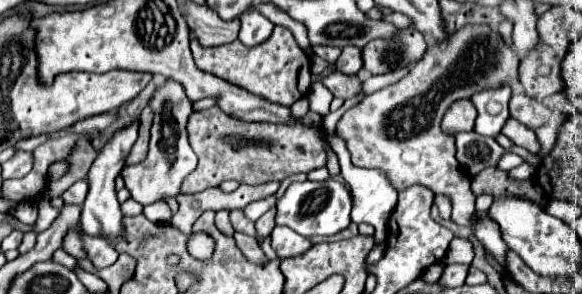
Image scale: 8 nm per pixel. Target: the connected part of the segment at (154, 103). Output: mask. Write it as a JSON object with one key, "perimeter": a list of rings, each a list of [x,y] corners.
{"perimeter":[[[168,77],[160,87],[156,87],[148,105],[152,107],[152,113],[154,113],[148,157],[138,165],[126,165],[120,173],[132,199],[142,205],[150,205],[166,195],[170,197],[178,195],[180,183],[184,181],[184,177],[196,169],[196,155],[190,149],[186,139],[186,121],[192,113],[192,103],[186,97],[184,87],[178,81]]]}

